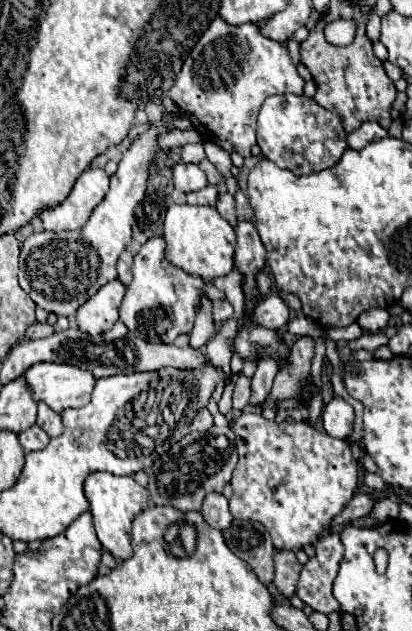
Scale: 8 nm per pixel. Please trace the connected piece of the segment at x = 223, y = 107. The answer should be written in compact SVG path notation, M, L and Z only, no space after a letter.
M215 17L191 49L167 95L187 113L203 141L211 141L229 153L237 151L249 157L255 145L257 113L263 101L277 93L301 95L303 85L305 81L299 77L283 43L261 35L255 23L229 25L225 19Z

